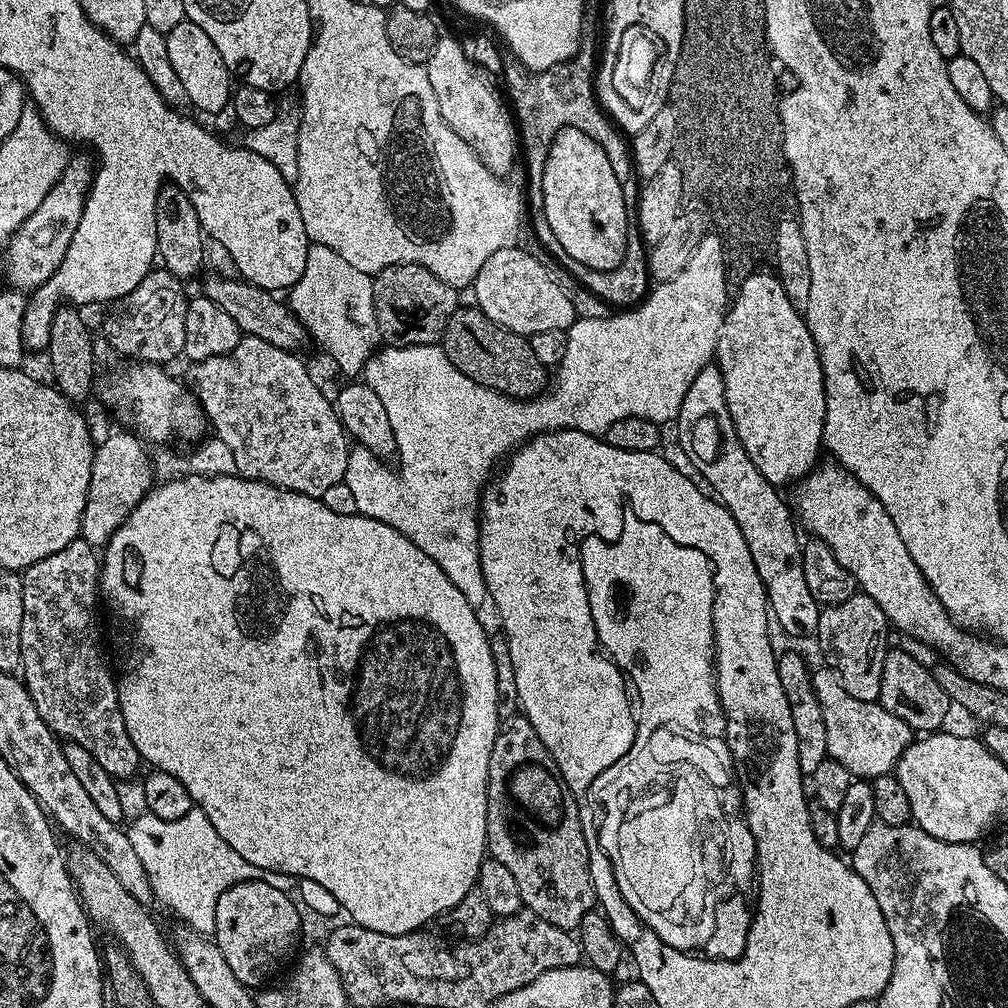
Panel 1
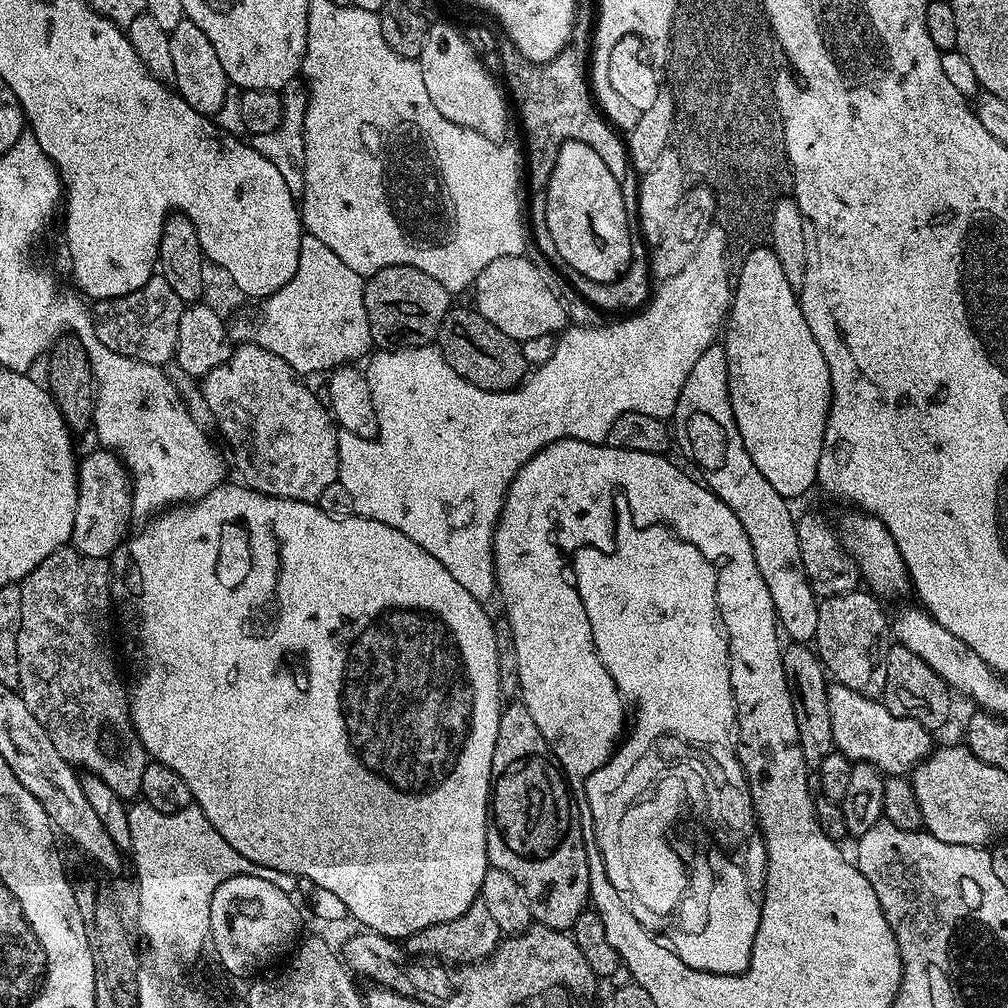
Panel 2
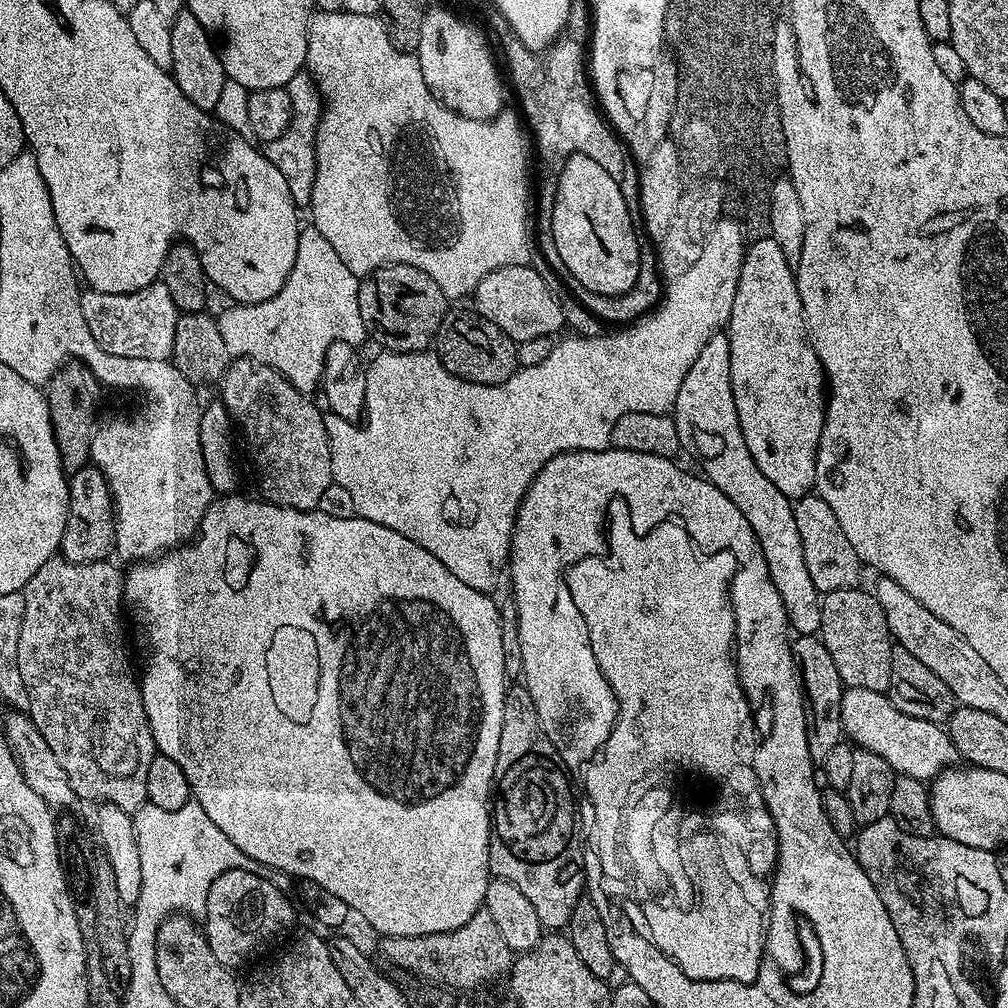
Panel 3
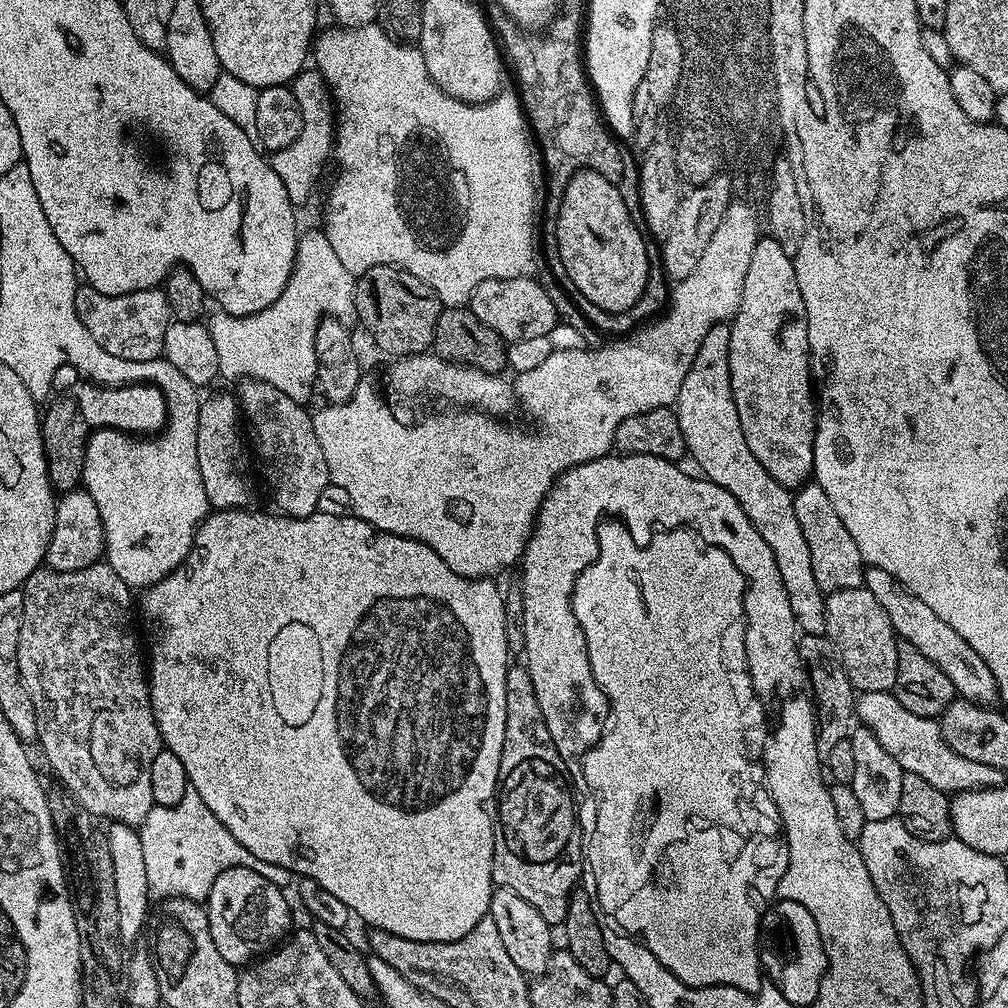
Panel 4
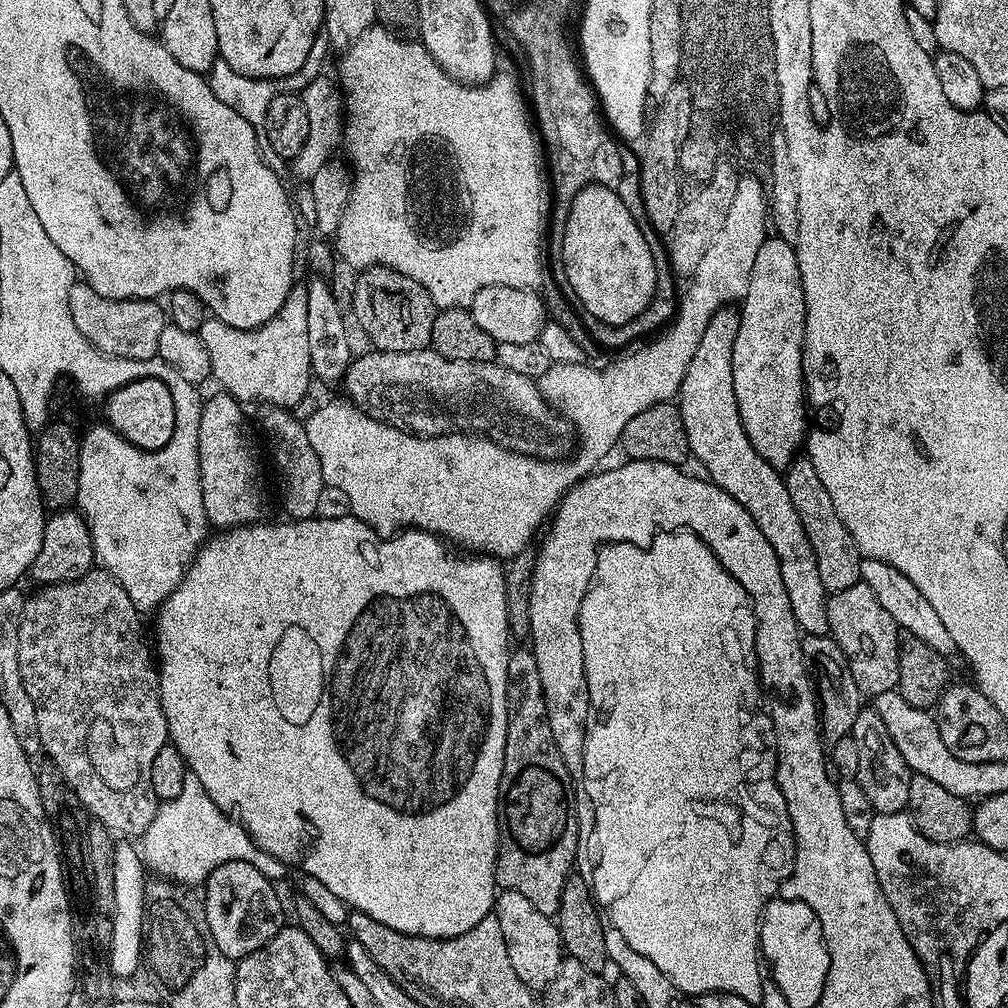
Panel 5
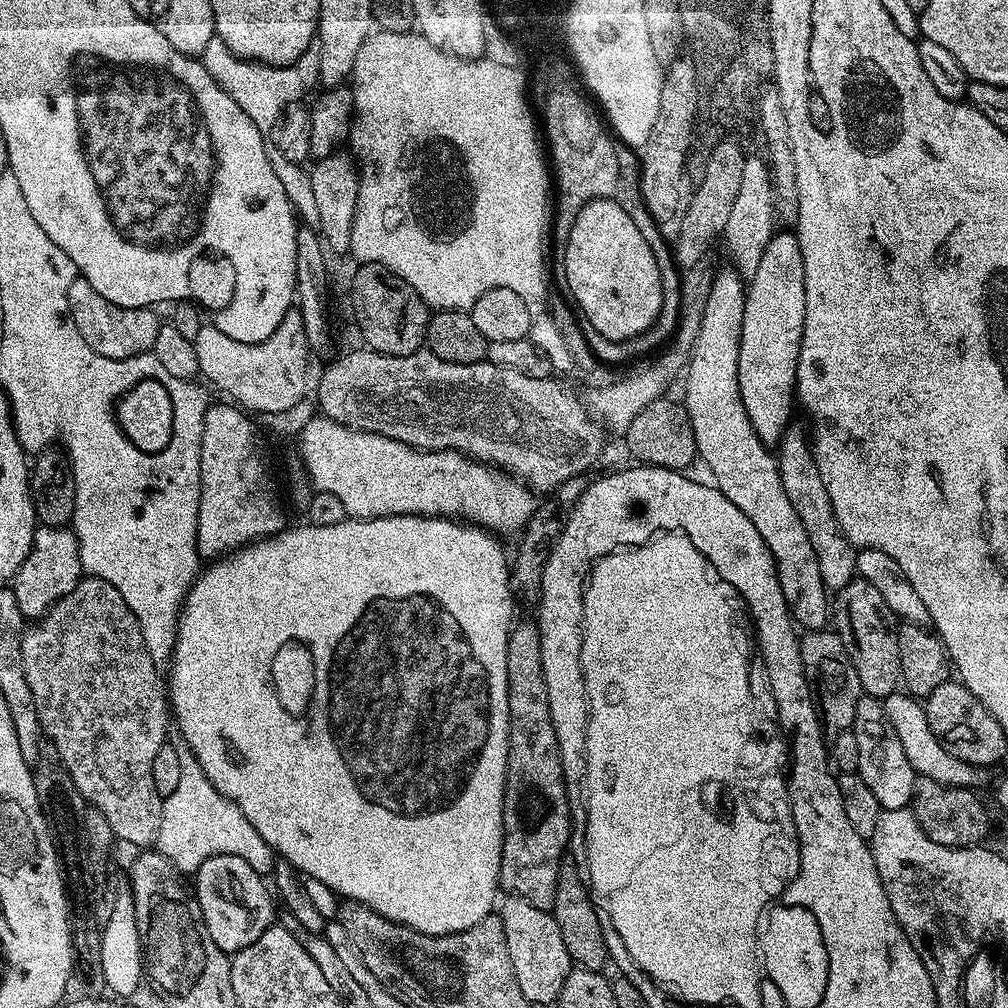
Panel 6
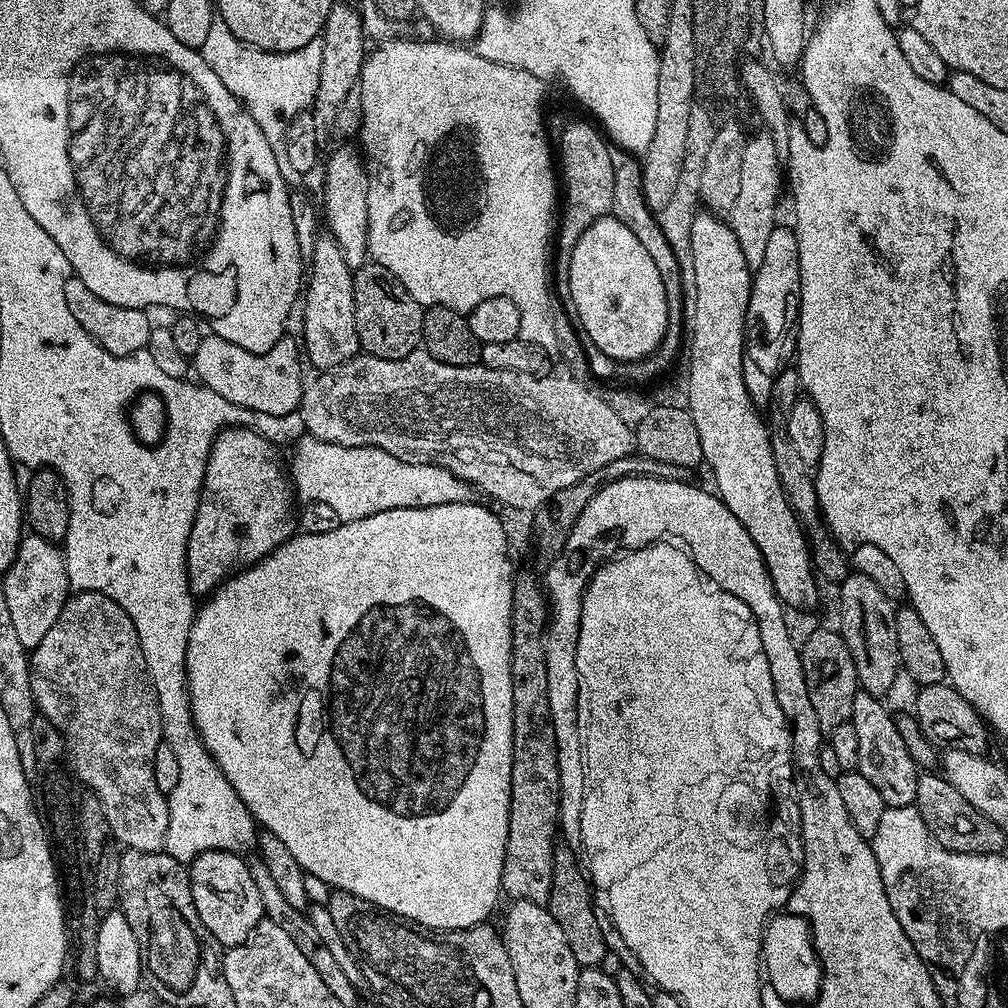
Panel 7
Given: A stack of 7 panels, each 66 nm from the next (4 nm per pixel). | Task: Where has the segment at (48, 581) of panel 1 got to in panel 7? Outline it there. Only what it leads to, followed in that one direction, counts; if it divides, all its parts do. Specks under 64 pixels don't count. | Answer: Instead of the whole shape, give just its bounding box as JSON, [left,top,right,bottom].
[26,592,168,852]

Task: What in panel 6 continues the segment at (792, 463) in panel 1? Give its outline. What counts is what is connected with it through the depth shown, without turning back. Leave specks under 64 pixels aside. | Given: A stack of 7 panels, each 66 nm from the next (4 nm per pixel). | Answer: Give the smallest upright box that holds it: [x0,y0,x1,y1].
[738,231,806,446]

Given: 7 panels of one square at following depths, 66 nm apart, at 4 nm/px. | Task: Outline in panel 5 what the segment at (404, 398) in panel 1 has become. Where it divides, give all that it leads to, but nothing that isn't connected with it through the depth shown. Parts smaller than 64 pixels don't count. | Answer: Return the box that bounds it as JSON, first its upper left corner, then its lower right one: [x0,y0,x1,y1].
[304,252,748,562]

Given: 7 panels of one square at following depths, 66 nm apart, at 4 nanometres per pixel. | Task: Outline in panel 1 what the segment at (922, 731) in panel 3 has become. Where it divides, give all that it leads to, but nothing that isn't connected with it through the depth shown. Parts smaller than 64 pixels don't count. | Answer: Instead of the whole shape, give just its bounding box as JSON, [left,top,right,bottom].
[812,666,912,778]

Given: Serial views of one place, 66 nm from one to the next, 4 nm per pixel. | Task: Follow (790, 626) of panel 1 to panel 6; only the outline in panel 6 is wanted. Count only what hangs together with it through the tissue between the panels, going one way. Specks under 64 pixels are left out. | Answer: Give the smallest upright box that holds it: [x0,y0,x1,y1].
[682,270,830,630]

